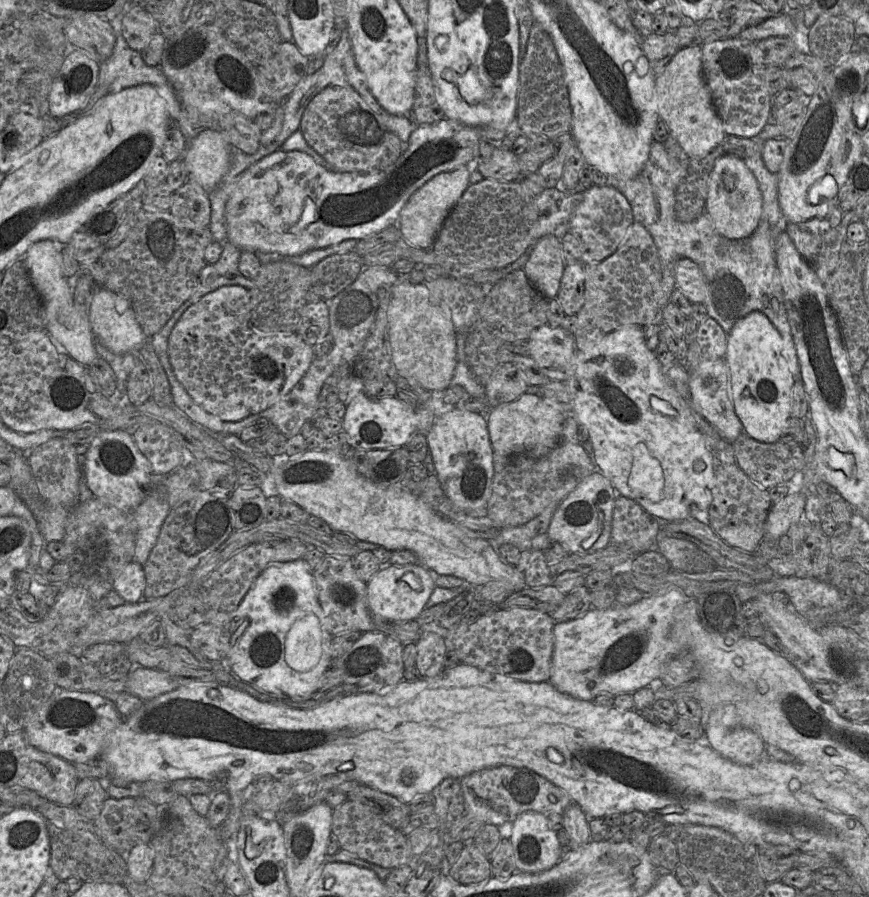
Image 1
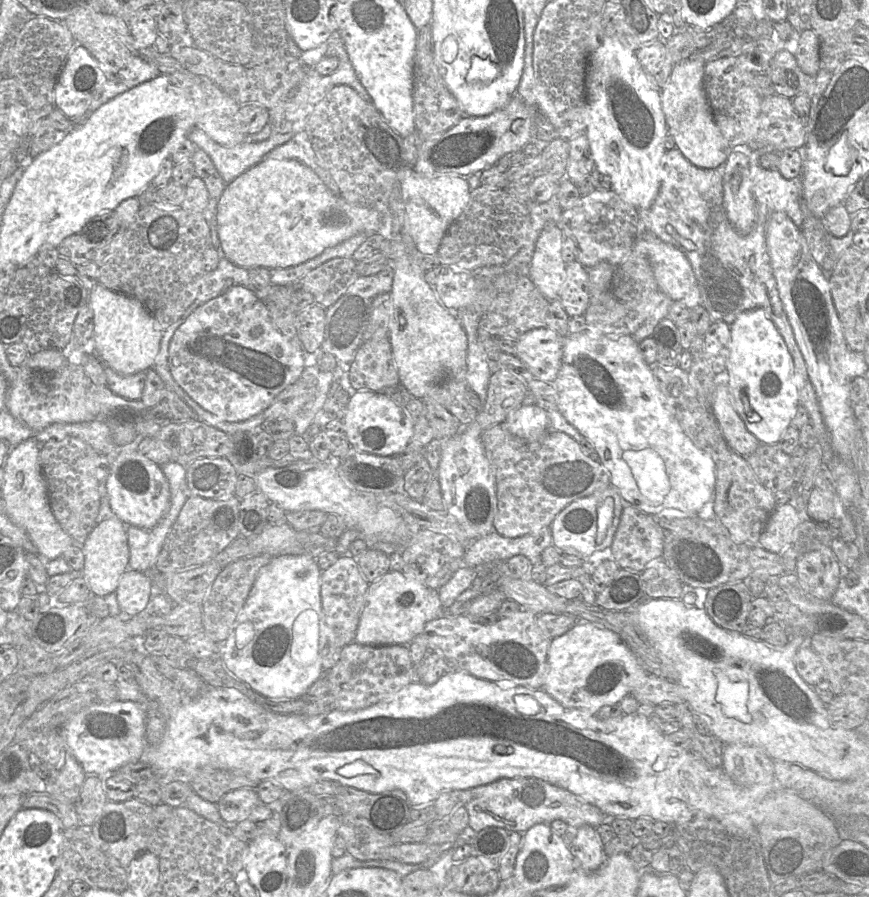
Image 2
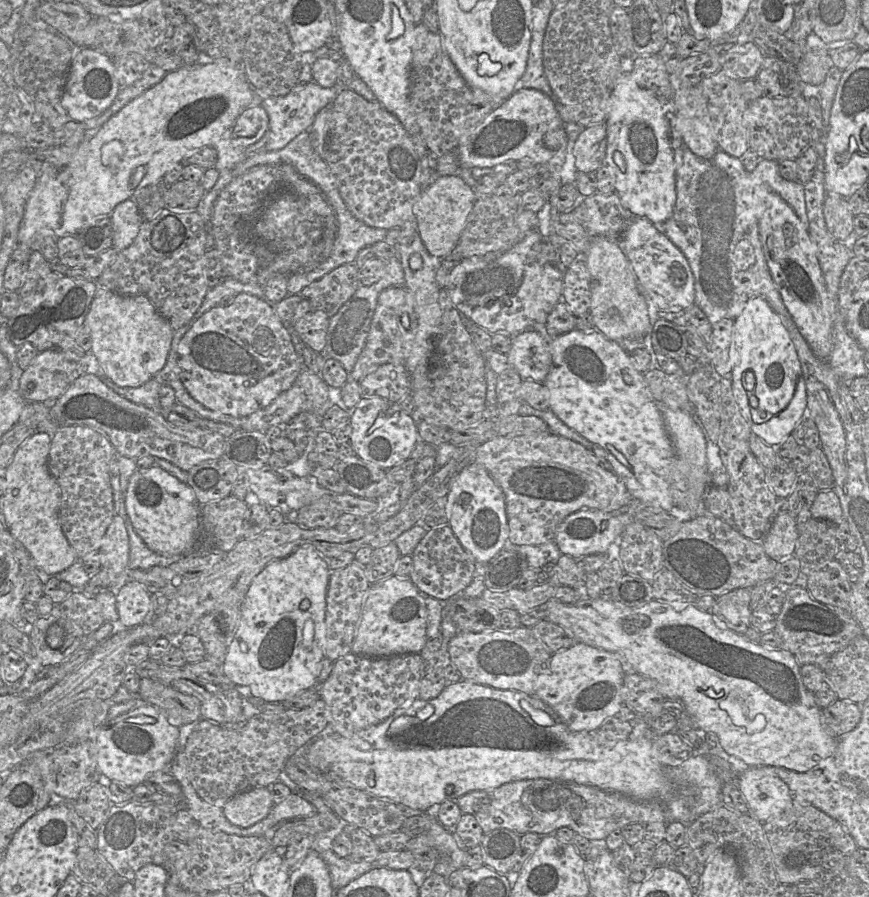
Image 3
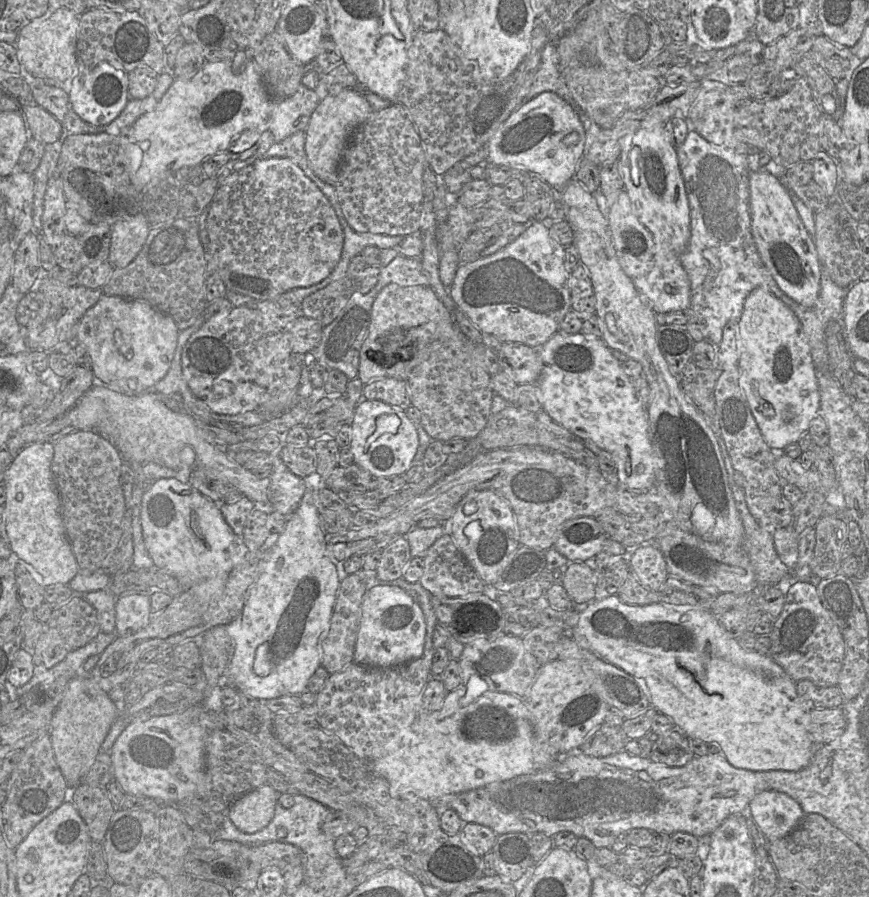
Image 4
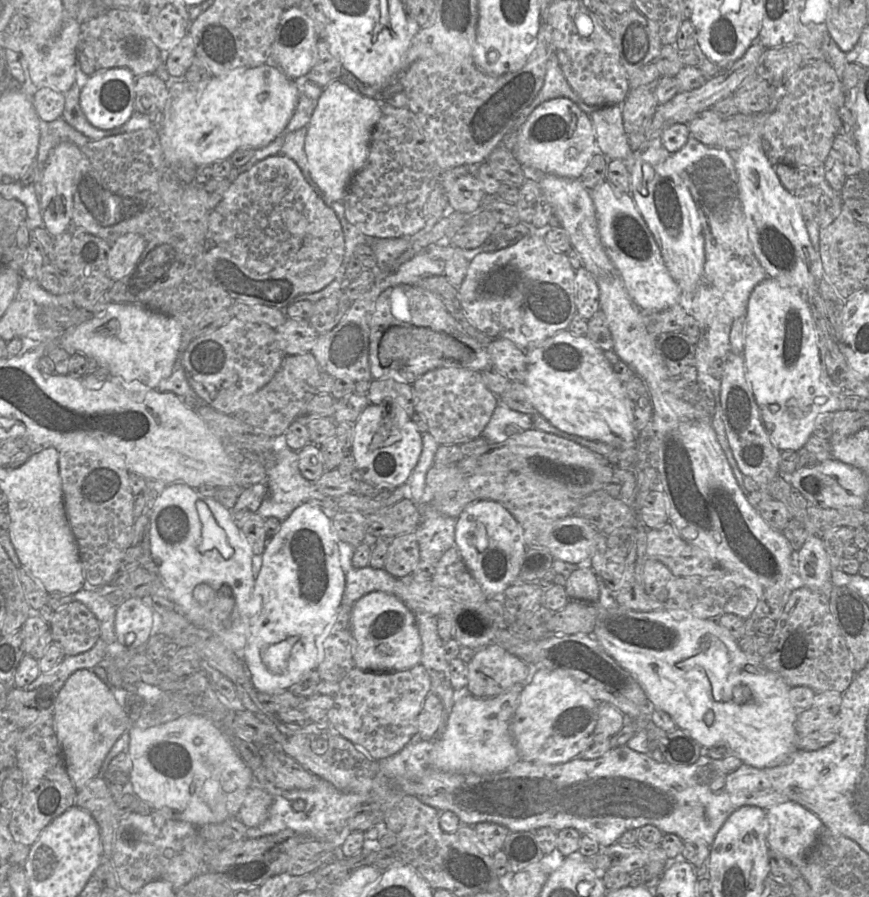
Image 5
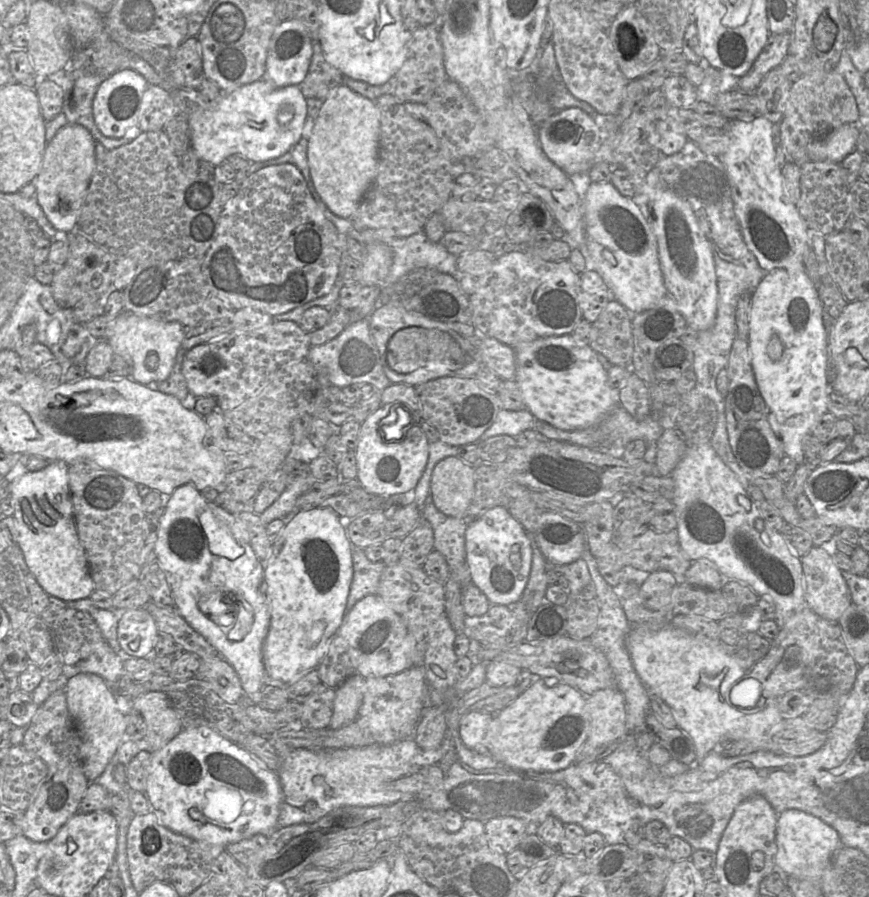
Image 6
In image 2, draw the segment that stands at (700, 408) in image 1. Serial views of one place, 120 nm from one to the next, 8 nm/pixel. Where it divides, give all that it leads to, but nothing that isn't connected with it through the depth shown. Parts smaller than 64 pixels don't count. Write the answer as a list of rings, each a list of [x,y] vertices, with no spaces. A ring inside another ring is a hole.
[[[726,370],[716,374],[716,388],[711,399],[710,409],[718,423],[728,447],[743,457],[748,457],[760,442],[746,428],[737,413],[728,387],[729,376]]]

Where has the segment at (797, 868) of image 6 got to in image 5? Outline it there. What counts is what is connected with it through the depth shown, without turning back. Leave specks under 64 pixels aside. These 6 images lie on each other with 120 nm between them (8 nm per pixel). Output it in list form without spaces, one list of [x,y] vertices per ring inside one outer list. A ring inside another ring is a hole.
[[[784,802],[766,810],[769,848],[787,860],[805,856],[816,844],[824,825],[810,810]]]

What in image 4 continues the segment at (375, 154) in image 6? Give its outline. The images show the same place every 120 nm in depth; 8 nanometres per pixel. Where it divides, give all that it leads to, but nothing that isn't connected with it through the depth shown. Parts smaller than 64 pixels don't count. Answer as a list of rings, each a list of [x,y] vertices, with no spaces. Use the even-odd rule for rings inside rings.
[[[344,88],[337,95],[324,97],[314,110],[306,128],[305,153],[314,174],[336,184],[343,153],[354,131],[371,115],[372,108],[362,92]]]

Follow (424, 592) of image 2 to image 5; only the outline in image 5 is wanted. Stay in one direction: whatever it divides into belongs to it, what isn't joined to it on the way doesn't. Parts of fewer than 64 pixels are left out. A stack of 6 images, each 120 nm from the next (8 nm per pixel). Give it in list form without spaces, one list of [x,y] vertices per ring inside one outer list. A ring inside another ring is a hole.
[[[372,591],[359,598],[351,610],[355,667],[369,671],[399,671],[421,662],[422,641],[416,615],[395,594]]]

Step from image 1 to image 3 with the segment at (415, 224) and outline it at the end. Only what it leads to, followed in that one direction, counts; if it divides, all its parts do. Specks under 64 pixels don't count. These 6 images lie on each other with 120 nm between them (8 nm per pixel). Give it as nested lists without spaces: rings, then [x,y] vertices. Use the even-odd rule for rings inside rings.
[[[459,175],[441,176],[423,190],[413,212],[420,238],[427,252],[443,259],[456,248],[477,197]]]

